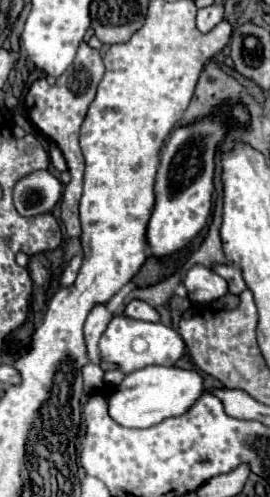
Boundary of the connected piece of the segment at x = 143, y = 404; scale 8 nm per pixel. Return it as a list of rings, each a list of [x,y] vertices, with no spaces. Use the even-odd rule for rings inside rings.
[[[147,366],[127,374],[119,386],[107,388],[107,408],[111,418],[125,428],[149,428],[165,418],[187,412],[203,394],[203,390],[203,378],[195,370],[183,370],[175,366]]]

